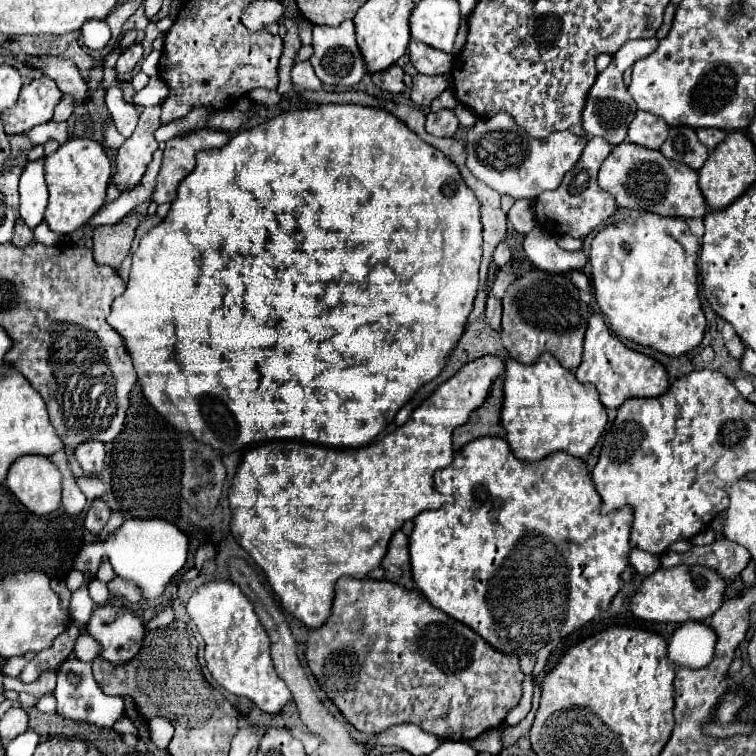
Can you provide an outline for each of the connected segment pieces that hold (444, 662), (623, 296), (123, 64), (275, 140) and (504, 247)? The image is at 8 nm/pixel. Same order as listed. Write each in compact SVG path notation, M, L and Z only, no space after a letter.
M339 578L337 586L335 586L335 598L333 598L333 612L327 618L327 622L319 628L309 630L307 634L307 646L305 646L305 660L317 680L317 684L321 686L321 690L327 694L327 698L339 708L339 712L345 716L345 720L349 724L353 724L359 732L365 734L379 734L395 724L417 724L421 730L443 738L443 740L475 740L479 738L483 732L497 728L503 724L505 714L517 706L517 702L523 696L523 678L525 674L519 668L519 658L517 656L507 656L501 654L497 650L493 650L479 634L475 634L473 630L469 630L469 626L453 620L451 616L447 616L445 612L433 608L427 598L419 592L419 590L407 590L403 586L397 586L395 582L389 580L373 580L373 578Z
M643 212L635 222L609 224L591 240L589 262L593 266L591 286L603 316L609 320L611 332L635 344L649 346L667 356L681 356L697 348L705 332L705 316L699 300L697 286L697 252L699 238L691 234L683 218L667 218Z
M135 44L135 46L127 48L127 50L119 56L119 60L117 60L117 64L115 64L115 70L117 70L117 72L131 72L141 60L143 60L143 46L141 46L141 44Z
M321 104L319 108L313 108L313 110L287 112L287 114L275 116L275 118L271 118L271 120L259 124L259 126L243 130L233 140L229 140L229 144L223 146L221 150L209 150L209 152L199 152L197 154L197 166L179 184L177 198L173 200L167 218L161 220L153 230L149 230L141 238L139 248L133 254L133 264L131 264L131 272L129 272L127 290L119 298L113 300L107 322L125 338L127 354L131 356L133 368L137 372L137 384L141 386L141 392L147 398L147 402L175 430L193 436L201 444L207 444L213 450L217 450L219 454L233 454L233 452L247 450L247 448L253 448L257 444L263 444L267 440L283 440L283 438L299 440L299 442L311 442L311 444L323 444L323 446L335 446L335 448L365 446L371 440L375 440L387 428L387 424L393 422L395 414L415 396L415 392L423 384L431 382L445 368L445 364L449 362L451 352L455 350L455 346L461 340L461 334L465 332L465 324L467 324L467 318L469 318L469 314L473 310L473 300L475 300L477 290L479 290L479 262L481 262L481 242L483 242L479 208L481 208L481 204L479 204L477 196L463 182L457 166L443 152L439 152L437 148L423 142L413 130L409 130L399 118L395 118L389 112L379 110L379 108L371 108L371 106L363 106L363 104Z
M505 240L497 244L495 254L493 254L493 260L495 260L495 264L497 264L499 268L501 268L505 262L509 262L509 260L511 260L511 248L509 248L509 244L507 244Z

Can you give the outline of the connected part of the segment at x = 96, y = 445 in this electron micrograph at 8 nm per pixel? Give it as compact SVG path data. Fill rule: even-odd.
M85 442L75 450L77 462L85 470L85 474L99 476L105 464L105 444L101 442Z

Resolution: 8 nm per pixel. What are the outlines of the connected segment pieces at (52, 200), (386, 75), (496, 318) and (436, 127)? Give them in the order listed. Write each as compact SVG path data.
M69 138L65 144L59 146L57 152L45 156L45 182L49 188L49 204L45 210L45 222L47 226L57 234L71 234L105 204L105 192L111 180L111 162L107 158L107 152L101 142L91 138Z
M393 64L391 68L383 70L383 72L377 72L371 76L375 86L379 86L381 90L385 92L393 92L393 94L399 94L405 90L405 84L403 84L403 68Z
M491 296L491 298L487 300L485 316L487 316L489 324L491 324L495 330L499 330L499 326L501 326L501 300L499 300L499 298L493 298L493 296Z
M439 110L439 112L431 112L427 114L427 124L425 130L433 136L439 138L451 138L459 128L459 120L453 114L453 110Z

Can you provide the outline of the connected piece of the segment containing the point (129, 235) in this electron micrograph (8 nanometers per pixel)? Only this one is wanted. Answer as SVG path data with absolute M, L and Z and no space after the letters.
M149 202L138 206L133 214L127 214L121 222L113 226L99 226L93 230L93 258L97 264L113 266L115 270L129 254L135 228L139 226L141 218L147 216Z

